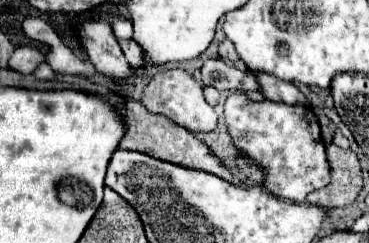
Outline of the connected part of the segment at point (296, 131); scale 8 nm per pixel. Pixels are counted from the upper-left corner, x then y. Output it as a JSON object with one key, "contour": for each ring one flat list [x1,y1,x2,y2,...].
{"contour":[[234,93,224,105,226,127,234,139,236,149,246,157,252,157,268,177,264,187,276,197,290,201,304,201,314,189,328,185,330,167,326,161,324,141,318,121,308,105,284,105,274,101,250,101,242,93]]}

